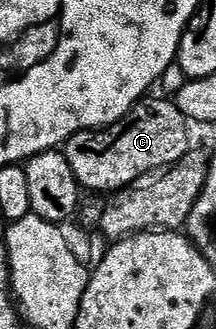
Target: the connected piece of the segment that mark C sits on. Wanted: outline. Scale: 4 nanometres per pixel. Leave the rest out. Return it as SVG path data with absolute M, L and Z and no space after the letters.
M144 98L131 107L131 113L115 124L106 128L97 128L86 132L78 132L65 145L67 161L73 166L73 174L79 179L80 185L91 192L107 192L116 194L138 185L142 176L150 177L156 170L166 170L175 164L192 147L189 121L179 109L178 103L171 98L151 100Z

